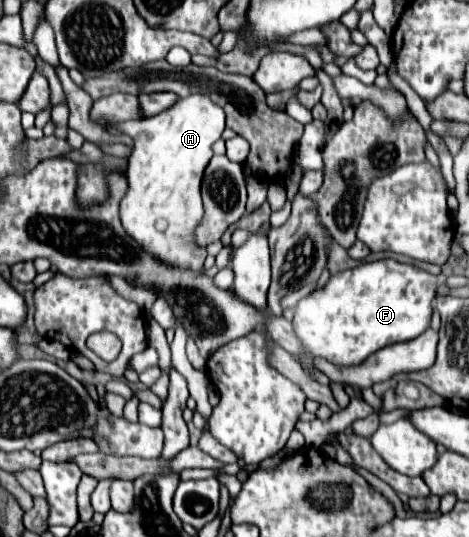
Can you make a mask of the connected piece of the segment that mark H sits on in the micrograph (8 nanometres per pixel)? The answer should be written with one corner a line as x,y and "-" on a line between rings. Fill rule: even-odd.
190,94
186,98
180,98
172,108
150,116
142,120
130,120
120,122
116,128
120,128
124,134
132,136
134,150
130,154
128,164
128,190
124,198
120,200
120,220
130,238
134,238
144,252
150,252
156,260
184,270
200,270
206,258
206,248
198,246
194,242
196,226
200,224
204,216
202,198
200,198
200,186
204,170
212,158
212,144
222,136
224,132
224,112
222,108
216,108
210,98
202,94

